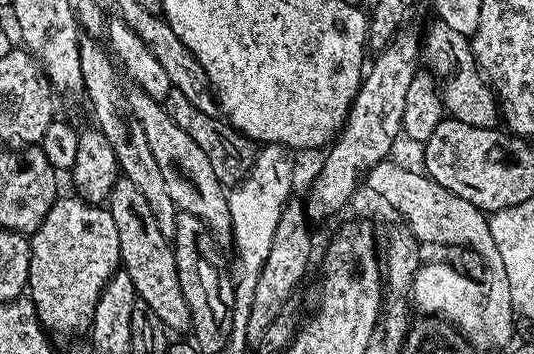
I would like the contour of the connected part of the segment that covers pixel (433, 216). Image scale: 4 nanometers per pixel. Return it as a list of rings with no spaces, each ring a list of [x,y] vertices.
[[[388,157],[369,168],[364,176],[364,185],[383,197],[391,210],[397,210],[402,215],[400,217],[421,244],[450,245],[476,252],[484,266],[484,274],[475,284],[478,295],[486,295],[486,299],[490,299],[490,279],[498,279],[498,283],[506,287],[506,307],[514,307],[508,273],[505,272],[505,264],[501,260],[500,249],[493,240],[490,221],[485,212],[470,201],[444,189],[423,172],[395,165]]]

